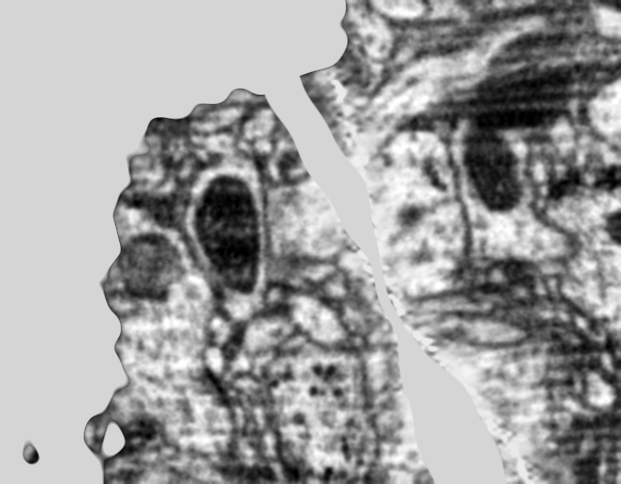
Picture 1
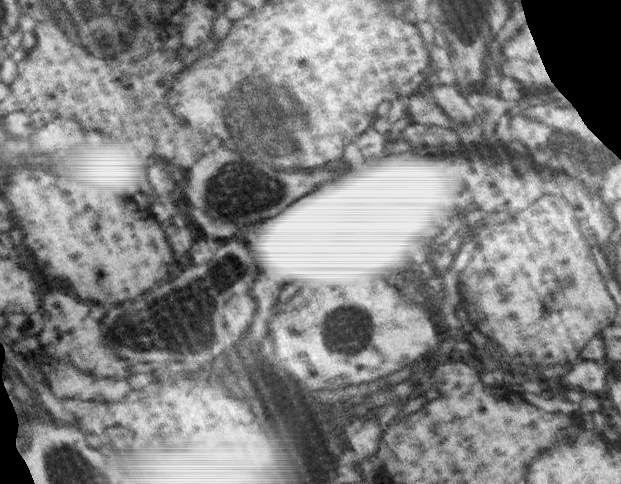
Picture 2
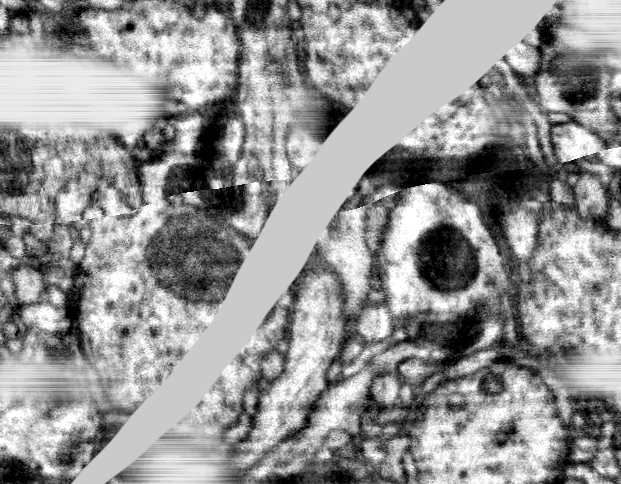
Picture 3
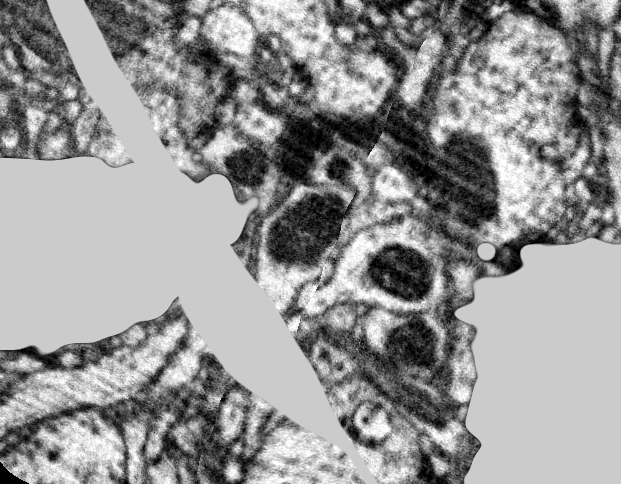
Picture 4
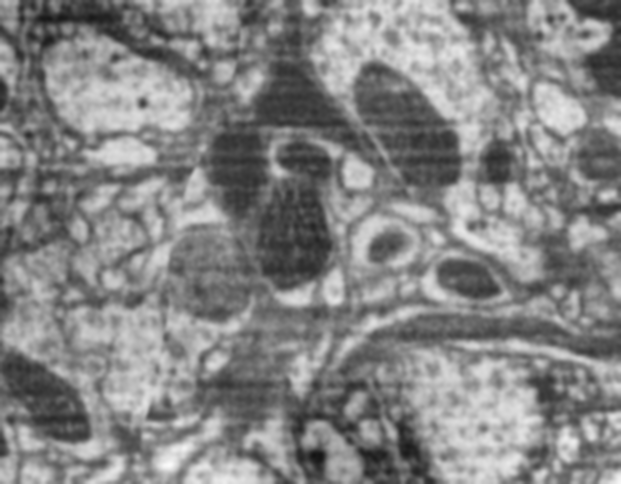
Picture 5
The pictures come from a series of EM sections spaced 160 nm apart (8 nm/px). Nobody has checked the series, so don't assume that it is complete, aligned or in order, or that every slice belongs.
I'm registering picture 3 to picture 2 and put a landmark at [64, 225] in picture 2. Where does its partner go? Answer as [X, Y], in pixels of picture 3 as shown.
[141, 13]

